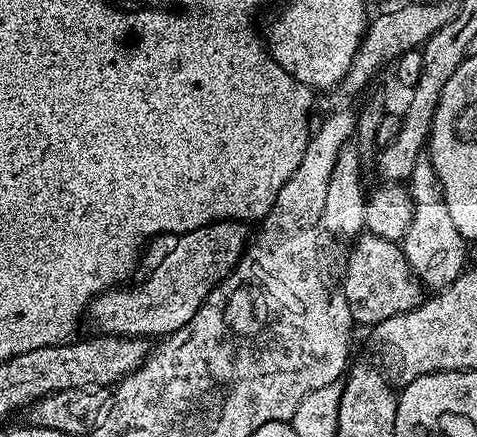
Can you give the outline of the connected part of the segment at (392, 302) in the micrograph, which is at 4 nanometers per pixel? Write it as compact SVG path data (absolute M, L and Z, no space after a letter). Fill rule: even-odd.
M362 233L352 244L353 252L345 263L343 296L354 324L376 325L415 309L423 301L423 284L405 260L401 243L392 243L378 235ZM354 246L354 247L353 247Z

